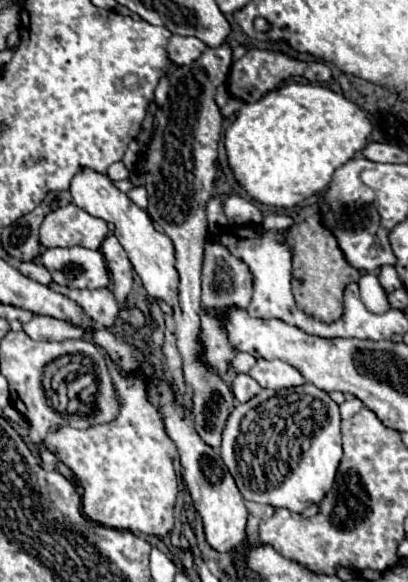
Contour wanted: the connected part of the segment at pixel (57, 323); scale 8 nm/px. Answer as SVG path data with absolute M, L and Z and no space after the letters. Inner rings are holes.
M38 314L24 324L24 332L34 340L66 340L66 338L84 336L84 330L74 324L50 316L38 316Z

